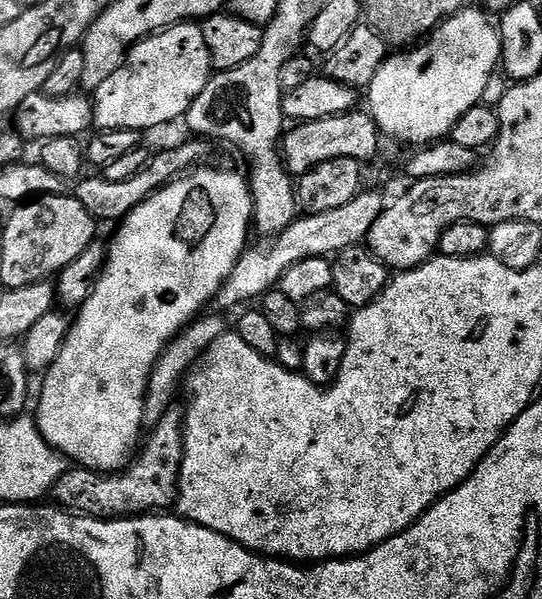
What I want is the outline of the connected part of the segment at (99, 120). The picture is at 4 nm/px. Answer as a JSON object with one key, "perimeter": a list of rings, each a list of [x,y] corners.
{"perimeter":[[[180,23],[155,32],[130,49],[120,70],[116,70],[116,74],[112,74],[108,82],[93,89],[93,127],[103,132],[132,130],[142,134],[145,133],[145,128],[158,128],[161,124],[172,123],[173,120],[181,121],[190,108],[190,103],[200,94],[200,90],[208,86],[211,75],[208,46],[204,46],[204,34],[197,23]]]}

